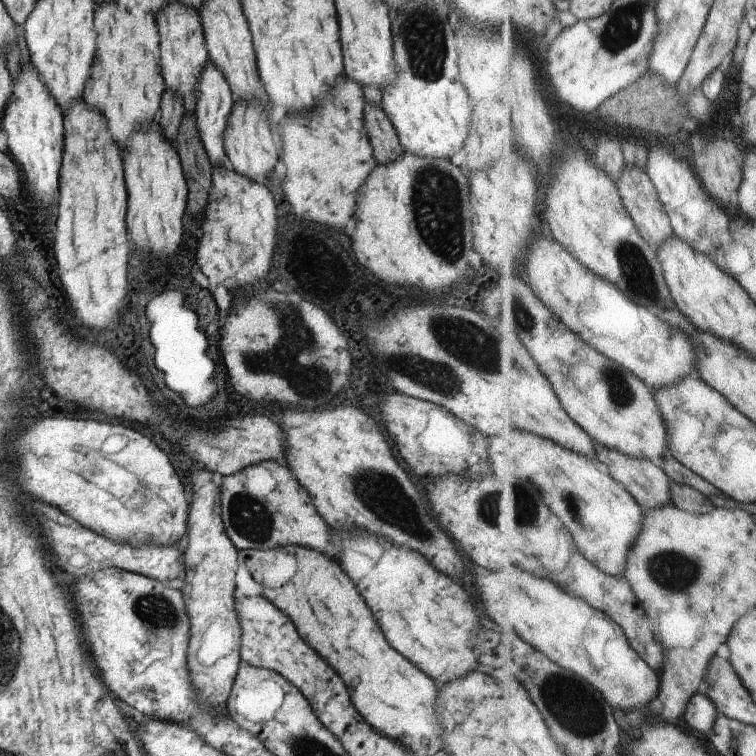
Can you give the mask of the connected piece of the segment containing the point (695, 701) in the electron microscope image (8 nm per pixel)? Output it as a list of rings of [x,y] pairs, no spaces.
[[[700,692],[691,700],[684,717],[694,729],[708,736],[715,729],[721,714],[719,706],[706,693]]]

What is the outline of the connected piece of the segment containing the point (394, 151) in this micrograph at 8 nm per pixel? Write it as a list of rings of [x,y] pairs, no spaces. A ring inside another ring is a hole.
[[[365,102],[363,121],[375,162],[385,163],[403,153],[398,133],[382,106]]]

